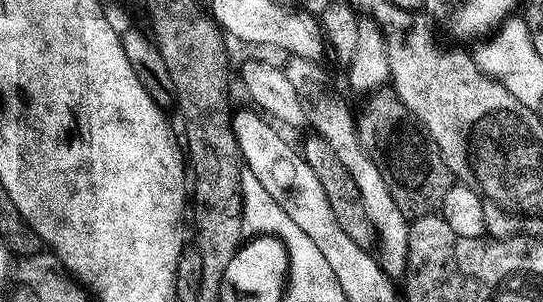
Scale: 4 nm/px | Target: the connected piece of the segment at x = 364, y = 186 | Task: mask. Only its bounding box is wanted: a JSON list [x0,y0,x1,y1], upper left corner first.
[303,94,410,281]

